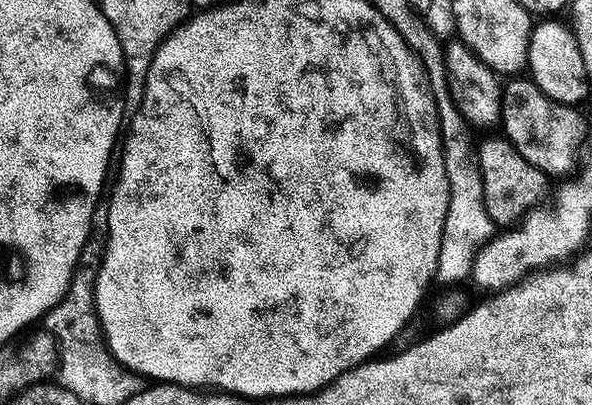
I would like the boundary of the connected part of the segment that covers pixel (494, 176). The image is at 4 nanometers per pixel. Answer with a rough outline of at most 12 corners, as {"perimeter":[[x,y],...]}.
{"perimeter":[[504,137],[475,154],[498,228],[538,206],[550,180]]}

